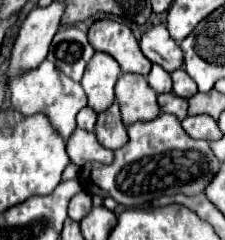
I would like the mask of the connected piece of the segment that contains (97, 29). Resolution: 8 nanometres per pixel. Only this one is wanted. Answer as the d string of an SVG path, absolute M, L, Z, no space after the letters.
M98 19L90 25L88 39L96 51L110 53L118 61L122 71L140 75L150 73L152 63L142 55L130 27L116 23L112 19Z

